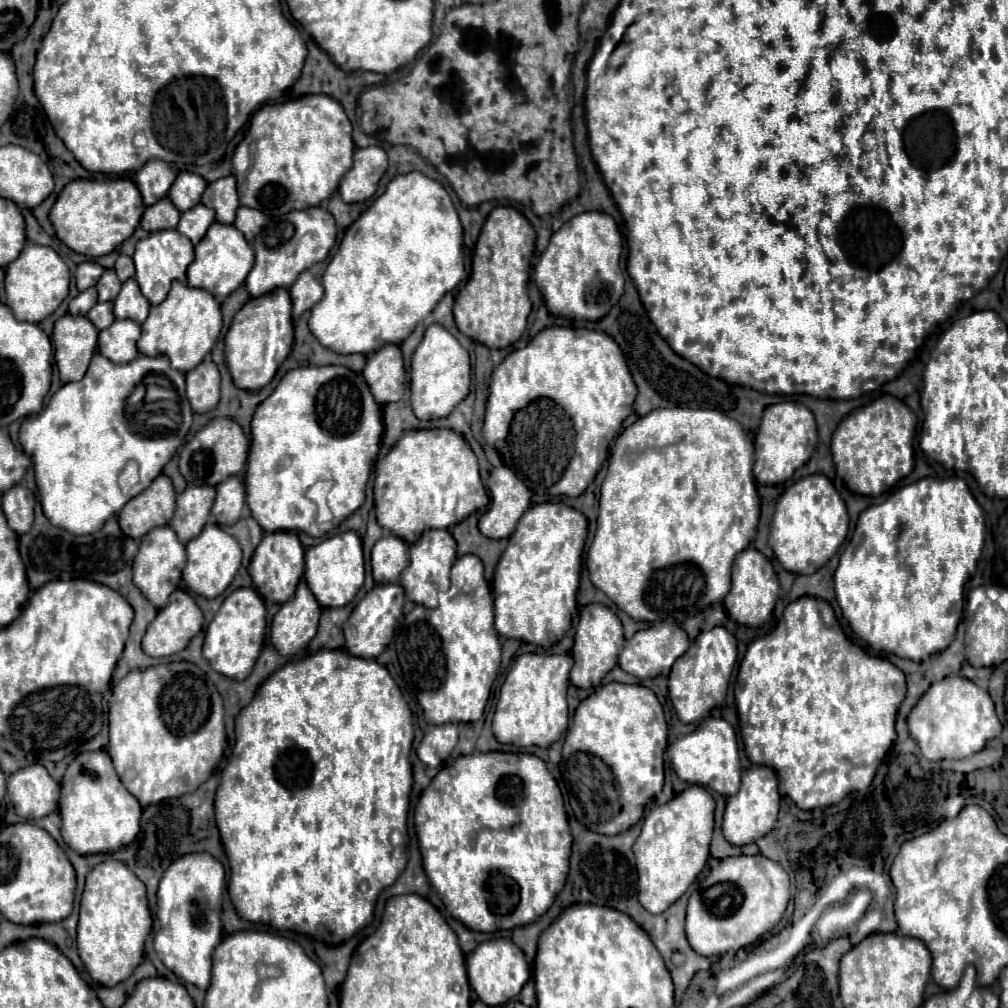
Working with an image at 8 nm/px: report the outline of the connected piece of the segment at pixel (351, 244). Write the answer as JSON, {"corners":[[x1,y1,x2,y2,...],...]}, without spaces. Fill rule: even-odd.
{"corners":[[418,171,398,175,386,185,386,191,370,209,346,229,336,255,322,275,324,297,312,307,308,327,312,335,334,353,370,355,386,343,400,345,414,327,432,313,444,293,452,291,464,277,462,225,448,191]]}

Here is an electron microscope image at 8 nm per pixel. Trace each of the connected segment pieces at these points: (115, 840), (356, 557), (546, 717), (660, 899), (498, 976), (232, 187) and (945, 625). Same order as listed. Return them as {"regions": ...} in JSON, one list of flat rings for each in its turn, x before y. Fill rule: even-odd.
{"regions":[[[106,751,80,753,66,769,62,779,60,797,60,817,62,817,62,837,66,845,80,853,114,853,124,845,130,845,140,831,142,807,124,789,122,781,116,777,112,759]],[[346,531,330,539,324,539,322,543,306,551,304,579,322,607,344,607,346,603,354,599,358,589,364,585,364,565,362,563,364,563,362,541,354,531]],[[524,653,520,655,498,697,492,731,500,743,510,743,518,747,550,747,568,727,568,673,572,669,570,655,538,655]],[[688,787,666,805,652,807,634,843,638,869,638,899,650,913,664,913,692,885,710,857,714,799,704,787]],[[490,939,484,941,482,945,478,945,466,959,468,965,468,981,470,987,474,989,474,993,478,995,478,999,490,1007,502,1005,506,1001,510,1001,512,997,516,997,524,983,530,977,528,971,528,963,524,959,524,953,518,945,514,945,508,939]],[[234,175,222,177,214,183,208,183,208,187,202,195,202,205,208,205,210,209,216,211,218,223,230,225,236,219,236,209,240,207]],[[927,477,900,487,884,503,860,513,854,535,840,557,834,589,842,617,858,639,866,641,874,651,894,653,916,663,926,661,954,641,964,611,964,583,974,573,982,547,984,515,961,478]]]}

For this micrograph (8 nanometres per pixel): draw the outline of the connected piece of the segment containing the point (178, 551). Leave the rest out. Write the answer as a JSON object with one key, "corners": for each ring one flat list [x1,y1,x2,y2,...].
{"corners":[[168,525,156,527,148,535,142,537,140,549,138,549,136,557,134,557,134,567,132,567,134,569,134,585,142,591,142,595,154,607,160,609,160,607,164,607,168,603,170,593,180,583,184,561,186,561,186,549,184,549,184,543,178,541,176,533,172,533,172,529]]}

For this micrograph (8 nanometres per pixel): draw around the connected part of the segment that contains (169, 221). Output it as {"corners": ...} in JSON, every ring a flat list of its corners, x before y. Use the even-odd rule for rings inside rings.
{"corners":[[164,197,164,201,146,207,140,227,146,231,174,229,178,225,178,219,180,219,180,211,172,205,172,201,168,201,168,197]]}

